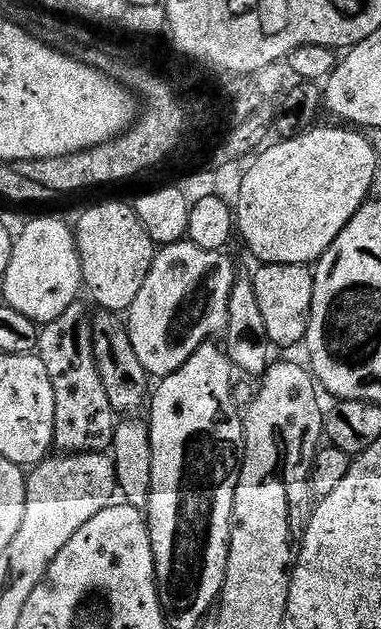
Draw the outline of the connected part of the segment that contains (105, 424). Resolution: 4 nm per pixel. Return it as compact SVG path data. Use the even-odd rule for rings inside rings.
M73 302L56 320L45 323L38 336L38 358L48 368L48 380L52 380L52 392L56 396L56 424L54 425L54 450L64 454L101 454L114 444L114 433L120 421L108 402L100 371L97 368L96 352L93 350L92 314L86 311L87 303Z

